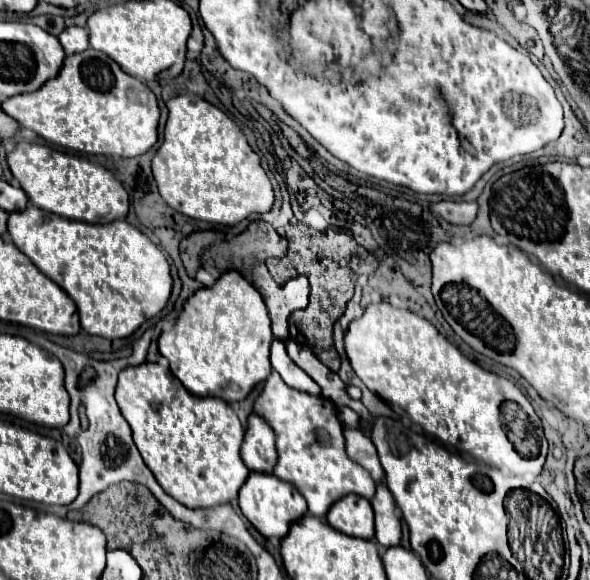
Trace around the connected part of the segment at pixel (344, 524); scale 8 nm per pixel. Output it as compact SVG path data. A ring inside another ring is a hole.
M348 494L330 506L330 514L326 520L332 528L358 538L374 536L374 512L366 498L358 498L358 494Z

